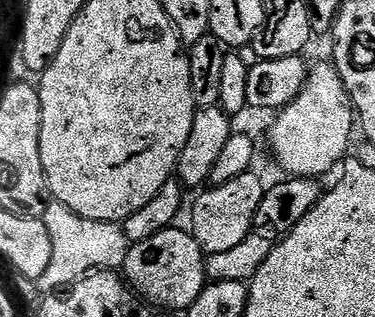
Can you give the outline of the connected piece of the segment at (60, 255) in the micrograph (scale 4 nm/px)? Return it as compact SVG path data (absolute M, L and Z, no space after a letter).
M48 202L42 217L45 229L53 241L53 257L49 257L49 269L37 281L44 293L55 293L70 288L85 275L96 271L115 271L122 268L127 259L129 244L122 226L105 221L89 221L73 213L64 203Z

